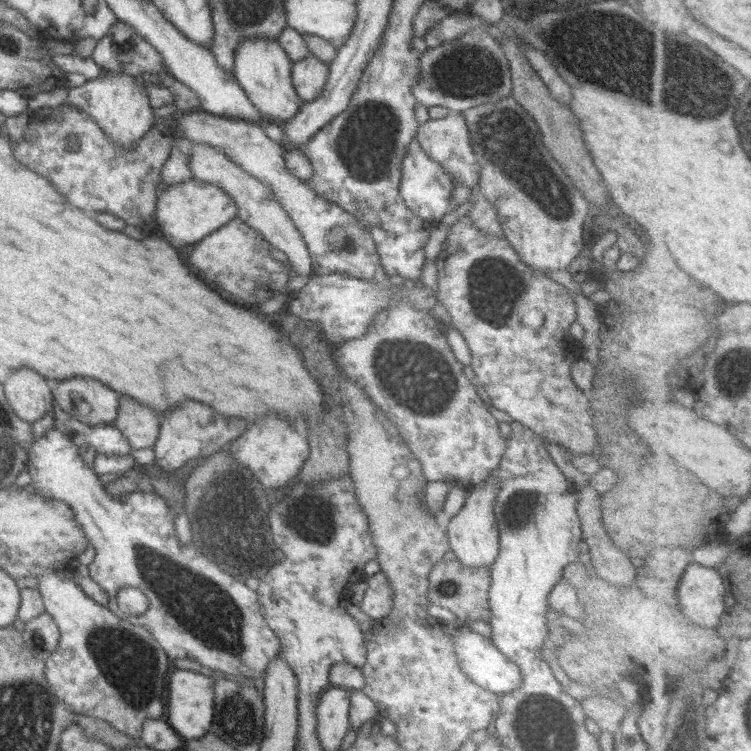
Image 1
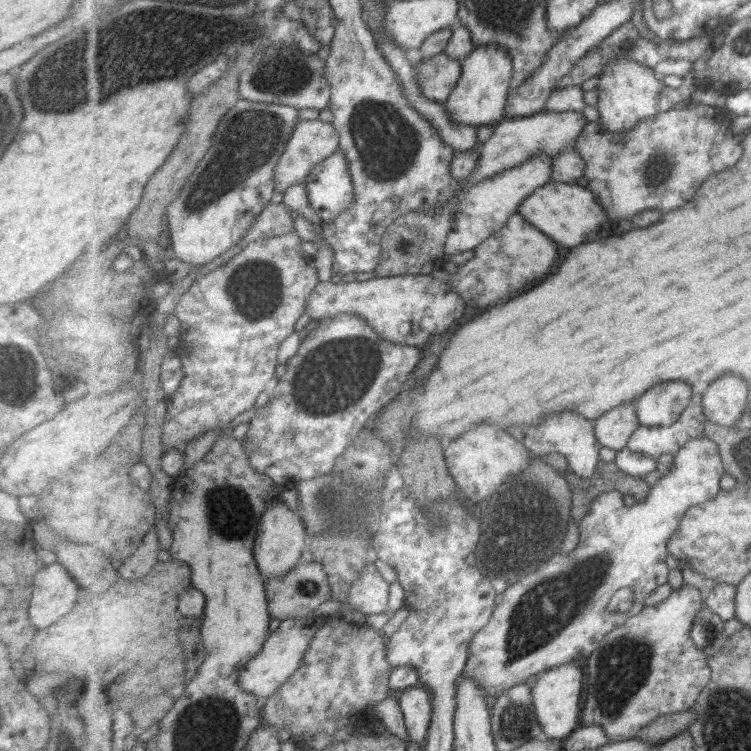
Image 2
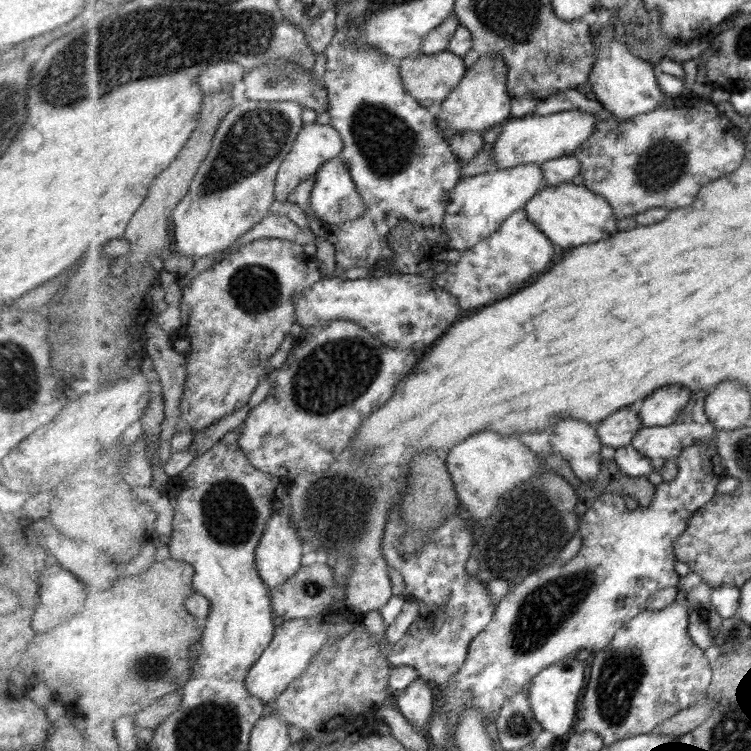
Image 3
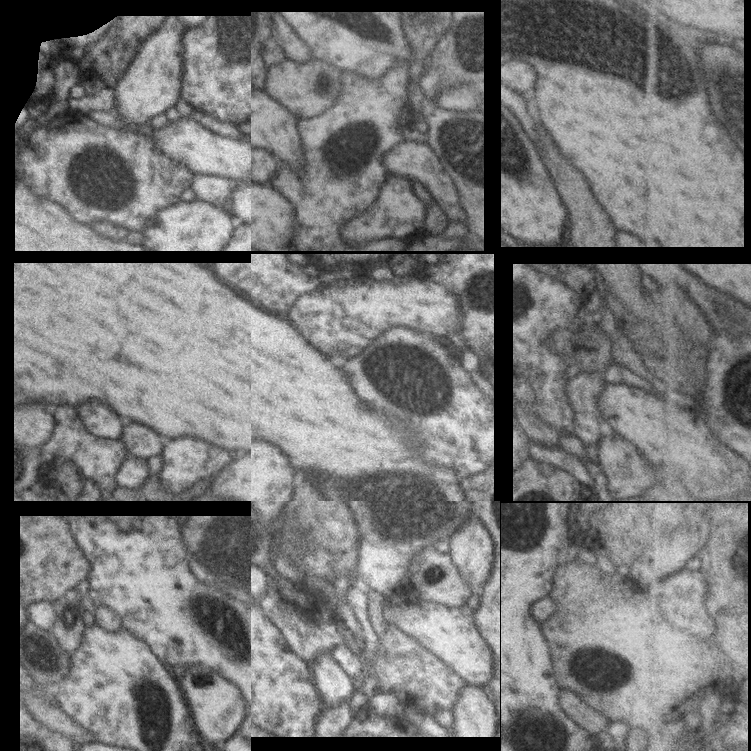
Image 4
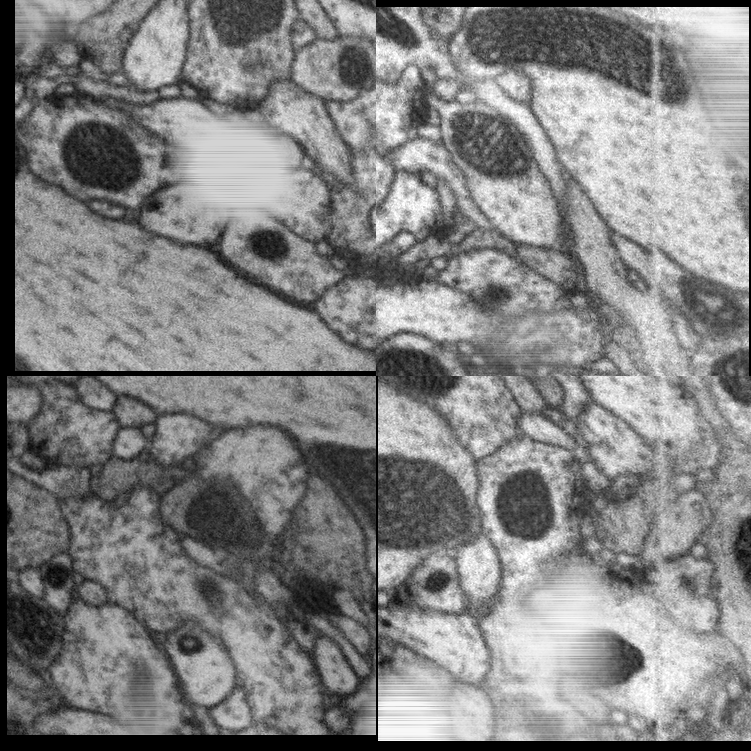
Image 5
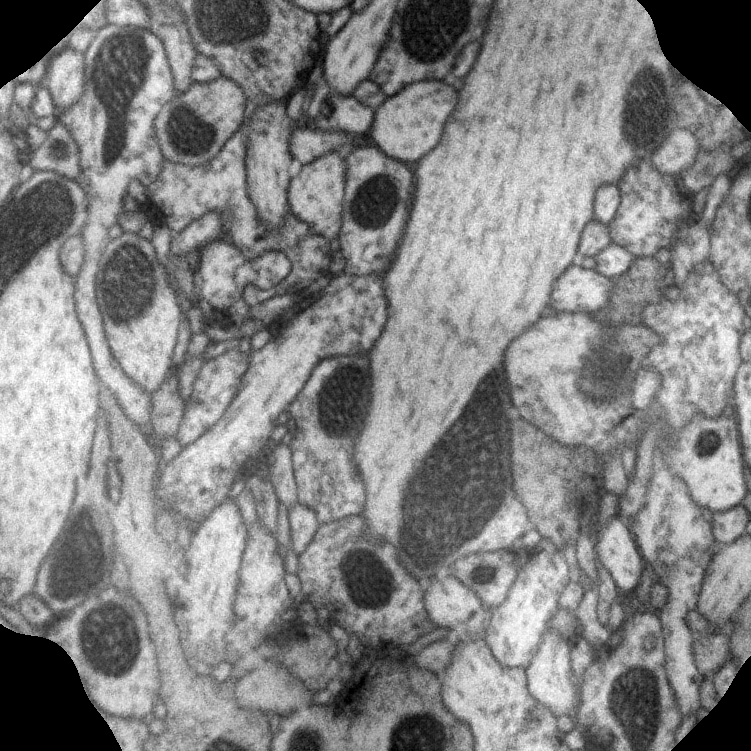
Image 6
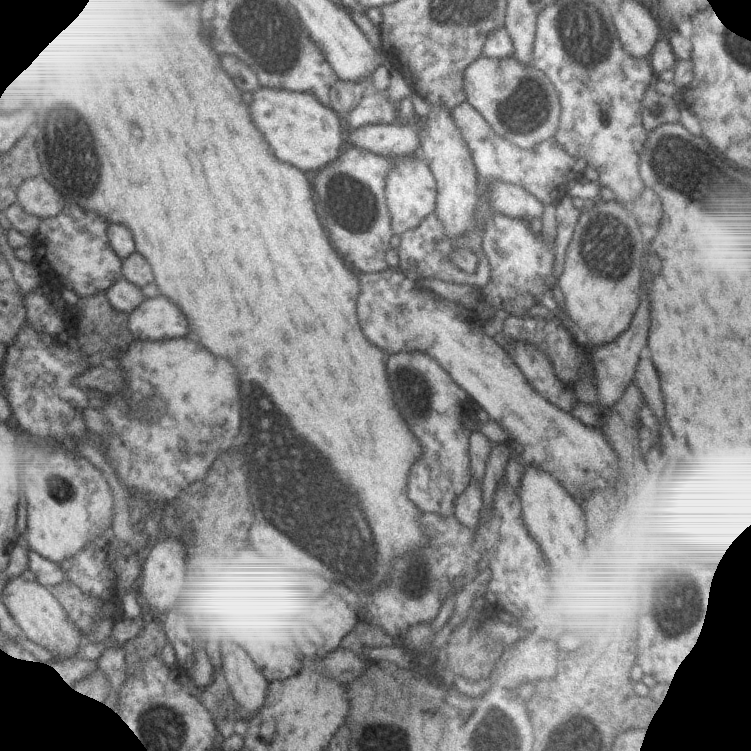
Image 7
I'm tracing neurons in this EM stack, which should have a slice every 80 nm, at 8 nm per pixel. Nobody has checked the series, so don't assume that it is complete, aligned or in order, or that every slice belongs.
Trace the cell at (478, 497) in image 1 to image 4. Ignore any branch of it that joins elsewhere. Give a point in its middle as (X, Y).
(472, 549)

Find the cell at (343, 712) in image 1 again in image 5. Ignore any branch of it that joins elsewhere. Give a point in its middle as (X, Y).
(335, 672)

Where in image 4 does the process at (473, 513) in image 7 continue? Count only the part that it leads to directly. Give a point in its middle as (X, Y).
(557, 456)

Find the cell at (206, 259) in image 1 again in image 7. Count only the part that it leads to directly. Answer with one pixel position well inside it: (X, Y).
(351, 190)

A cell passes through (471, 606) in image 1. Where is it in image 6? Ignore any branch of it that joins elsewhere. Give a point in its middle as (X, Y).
(490, 576)

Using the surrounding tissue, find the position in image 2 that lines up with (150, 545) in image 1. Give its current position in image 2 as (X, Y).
(600, 545)

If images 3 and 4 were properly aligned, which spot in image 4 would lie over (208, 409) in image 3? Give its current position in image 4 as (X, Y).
(554, 422)

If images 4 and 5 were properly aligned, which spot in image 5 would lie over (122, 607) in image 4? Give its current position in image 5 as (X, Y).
(110, 575)

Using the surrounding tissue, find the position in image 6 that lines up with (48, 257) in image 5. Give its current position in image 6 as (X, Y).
(541, 56)

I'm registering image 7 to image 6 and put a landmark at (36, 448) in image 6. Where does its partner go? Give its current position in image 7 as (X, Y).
(721, 399)

